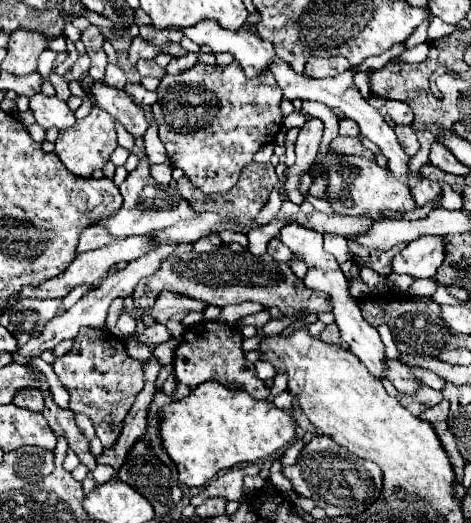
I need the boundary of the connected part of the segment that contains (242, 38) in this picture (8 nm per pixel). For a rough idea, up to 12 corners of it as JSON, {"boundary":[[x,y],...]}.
{"boundary":[[212,20],[184,28],[196,44],[230,52],[248,78],[276,58],[246,30],[224,30]]}

